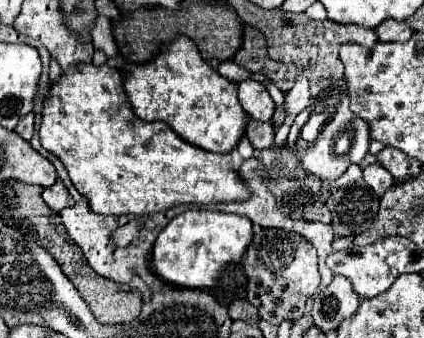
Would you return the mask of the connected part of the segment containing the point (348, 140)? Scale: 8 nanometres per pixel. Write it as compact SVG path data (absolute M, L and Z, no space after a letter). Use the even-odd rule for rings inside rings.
M318 80L316 84L312 84L310 90L314 94L314 100L310 102L310 106L306 110L302 110L296 116L296 120L294 120L292 128L290 128L290 134L288 134L288 146L294 148L294 142L298 140L300 130L308 122L310 114L314 114L314 112L328 112L330 116L328 116L326 124L322 126L320 136L312 142L312 148L300 150L298 158L300 158L300 166L308 174L318 176L320 180L336 180L336 178L340 178L346 172L346 168L350 164L358 164L366 156L368 146L370 146L368 124L362 118L356 118L352 114L352 110L350 110L350 98L348 98L344 80Z

